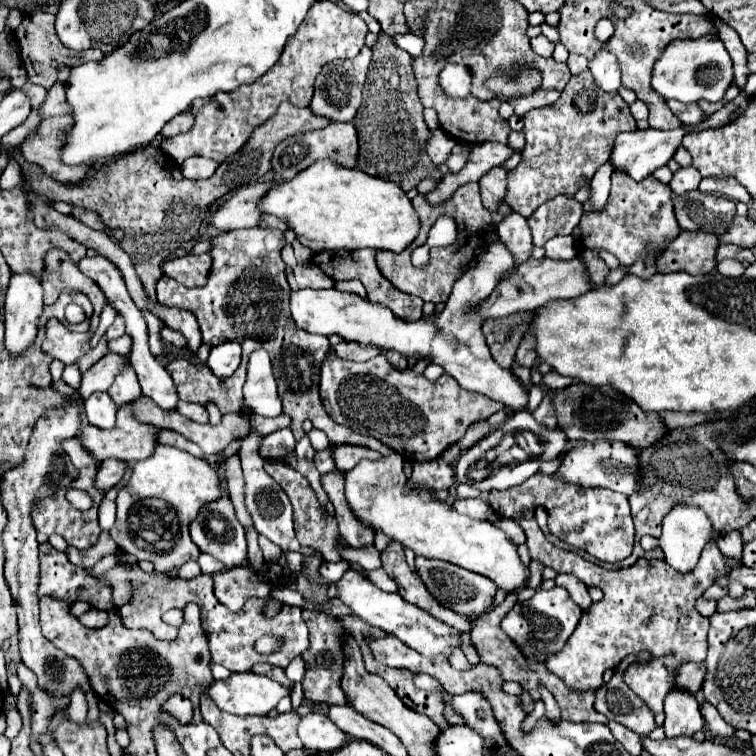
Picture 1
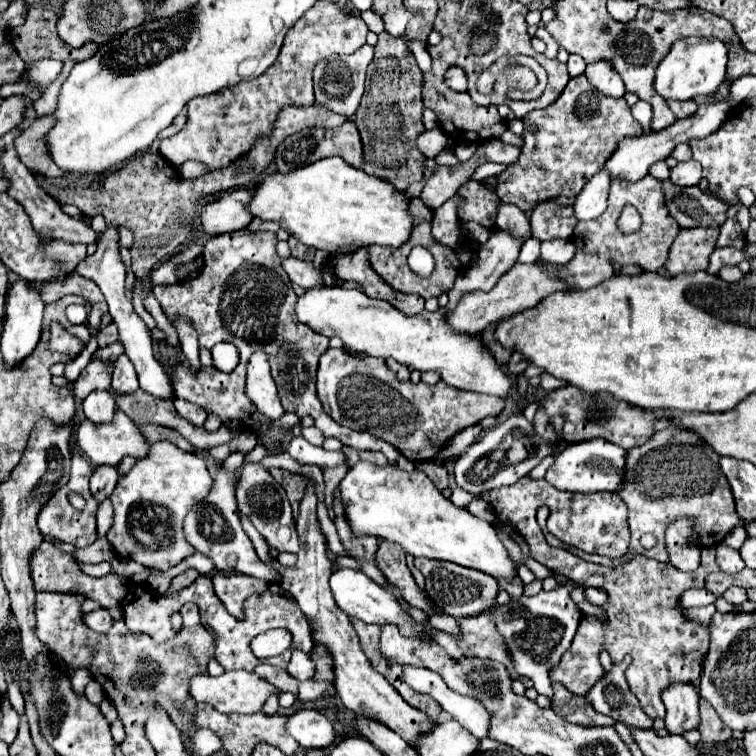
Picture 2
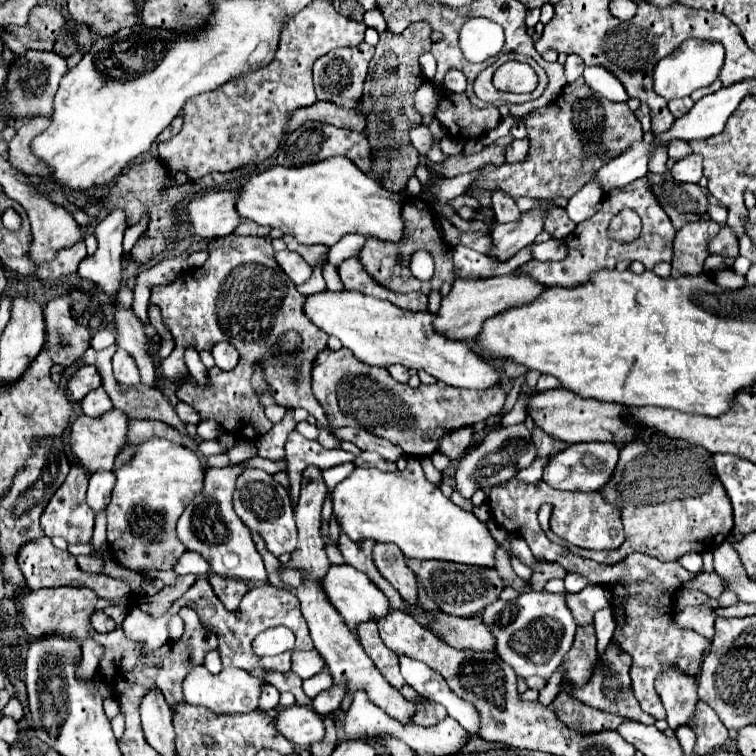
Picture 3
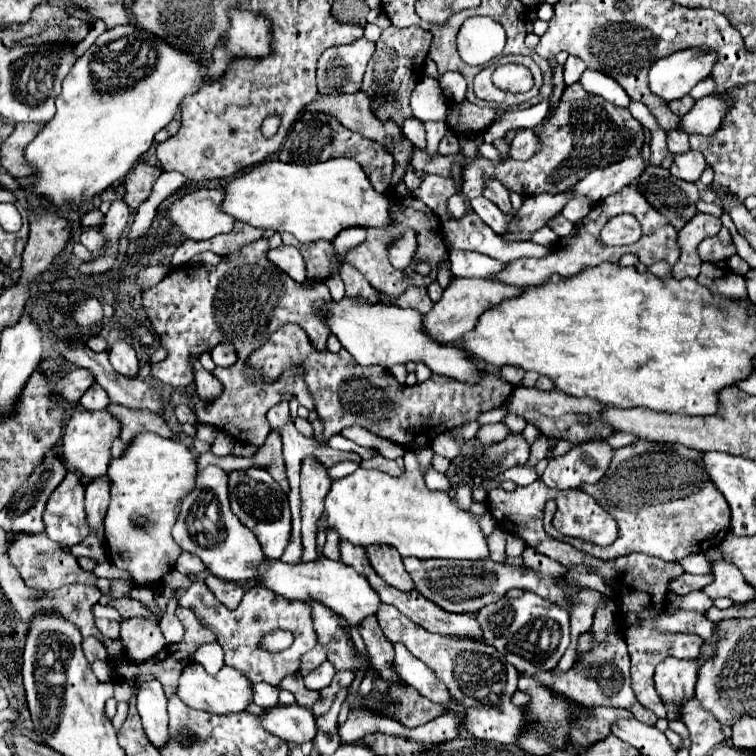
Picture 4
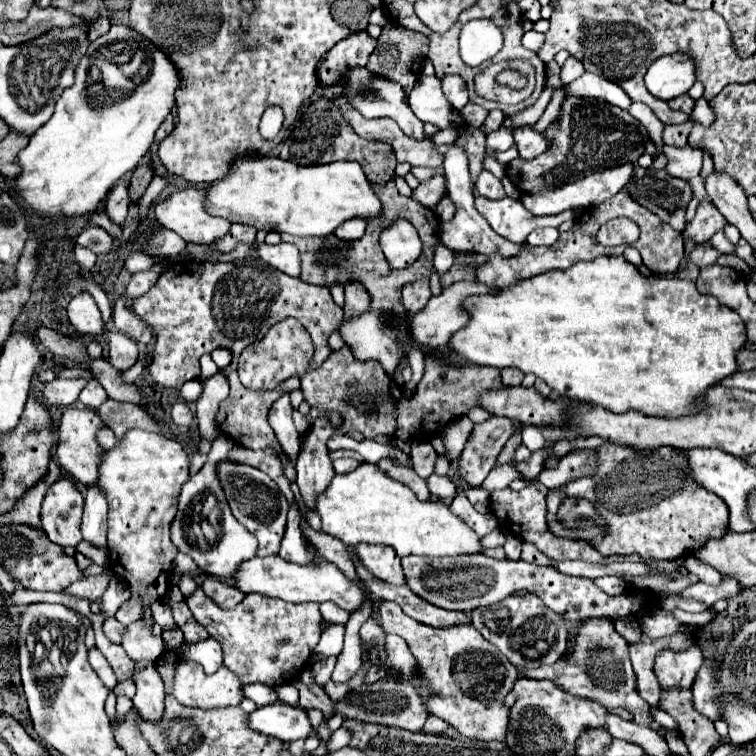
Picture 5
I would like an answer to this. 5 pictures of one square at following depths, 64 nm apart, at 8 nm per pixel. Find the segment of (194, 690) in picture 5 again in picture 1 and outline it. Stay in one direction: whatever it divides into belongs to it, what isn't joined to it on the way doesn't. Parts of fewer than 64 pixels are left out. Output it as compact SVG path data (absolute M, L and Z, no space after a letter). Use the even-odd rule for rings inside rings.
M254 672L232 674L226 680L214 680L210 686L200 688L204 696L216 702L216 706L228 714L268 714L280 698L288 696L292 690L280 686L278 682L258 676Z

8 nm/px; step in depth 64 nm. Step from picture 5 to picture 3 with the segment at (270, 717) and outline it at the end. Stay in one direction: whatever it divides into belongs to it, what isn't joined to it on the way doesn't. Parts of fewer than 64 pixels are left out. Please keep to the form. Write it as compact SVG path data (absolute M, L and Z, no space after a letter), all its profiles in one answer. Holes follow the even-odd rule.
M290 706L282 708L274 718L276 730L294 742L300 748L308 748L310 744L324 738L324 724L322 716L316 714L310 706Z

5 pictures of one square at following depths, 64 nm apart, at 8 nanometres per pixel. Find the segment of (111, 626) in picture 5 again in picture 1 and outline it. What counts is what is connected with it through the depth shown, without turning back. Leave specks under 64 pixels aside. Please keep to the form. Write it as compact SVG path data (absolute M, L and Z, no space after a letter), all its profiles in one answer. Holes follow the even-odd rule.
M92 608L88 610L84 616L78 618L86 628L104 628L108 624L108 612L104 610L98 610L98 608Z

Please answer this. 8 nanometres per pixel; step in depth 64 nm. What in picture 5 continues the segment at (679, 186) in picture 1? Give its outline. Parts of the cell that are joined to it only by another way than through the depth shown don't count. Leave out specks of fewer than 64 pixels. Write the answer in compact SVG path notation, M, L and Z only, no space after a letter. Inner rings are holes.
M664 144L662 154L666 156L668 164L666 164L666 172L670 176L682 178L682 180L692 180L700 174L702 168L702 150L692 148L690 144L686 146L668 146Z

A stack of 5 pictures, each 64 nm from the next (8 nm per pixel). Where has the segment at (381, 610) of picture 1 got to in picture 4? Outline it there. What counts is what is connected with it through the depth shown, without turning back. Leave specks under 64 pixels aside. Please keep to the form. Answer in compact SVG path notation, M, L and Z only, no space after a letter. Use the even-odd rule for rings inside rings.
M323 512L320 518L320 526L317 533L317 547L319 558L312 560L312 564L286 564L282 560L262 560L256 568L256 578L252 580L252 586L262 586L268 588L272 592L276 592L278 596L284 596L288 600L320 600L320 604L332 608L336 614L342 614L348 620L348 628L352 630L354 636L354 644L362 654L365 662L368 661L368 653L364 641L359 633L360 622L368 616L368 614L376 614L378 606L380 606L380 598L378 594L370 588L368 580L364 576L360 576L354 568L346 566L344 562L336 562L330 560L322 554L323 544L326 541L326 533L328 524L326 522L326 513Z

